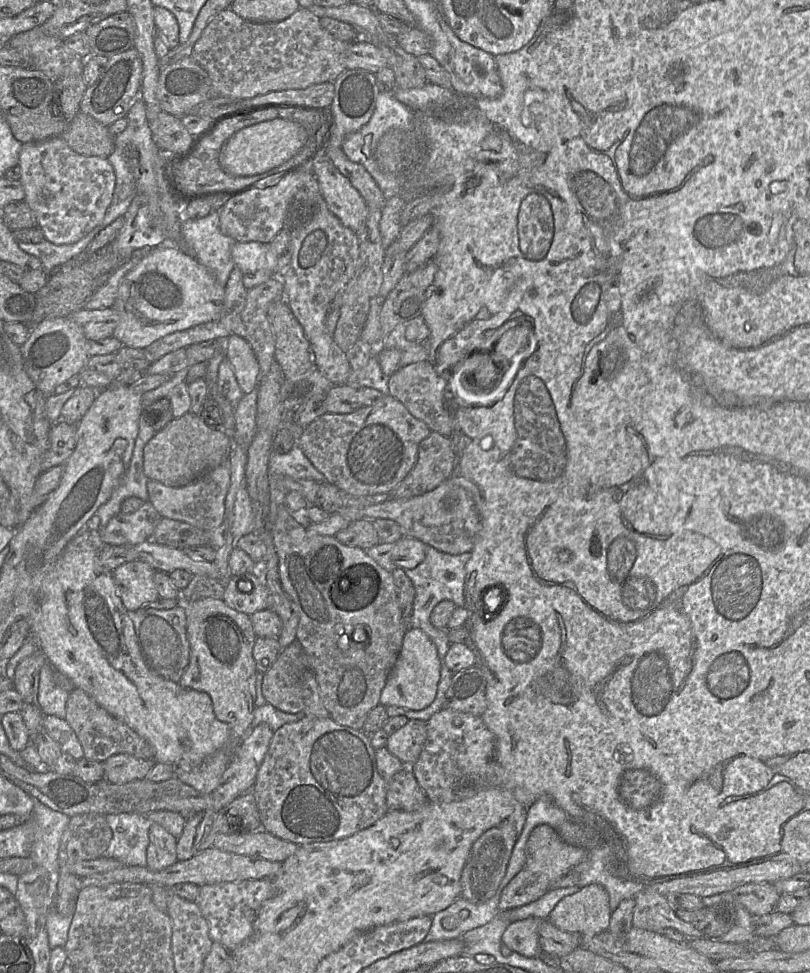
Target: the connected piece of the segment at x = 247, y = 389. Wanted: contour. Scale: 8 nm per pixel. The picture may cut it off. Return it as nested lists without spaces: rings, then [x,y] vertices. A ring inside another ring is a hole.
[[[230,334],[225,340],[225,356],[233,368],[242,392],[248,394],[255,390],[261,378],[261,372],[249,343],[236,334]]]

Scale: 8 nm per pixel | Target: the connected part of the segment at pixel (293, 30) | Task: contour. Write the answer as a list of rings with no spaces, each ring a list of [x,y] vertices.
[[[227,8],[209,21],[194,45],[191,57],[209,75],[212,96],[246,99],[274,91],[304,89],[325,82],[334,83],[346,70],[346,51],[350,44],[333,37],[321,26],[320,18],[307,8],[299,8],[287,19],[273,23],[245,21]]]

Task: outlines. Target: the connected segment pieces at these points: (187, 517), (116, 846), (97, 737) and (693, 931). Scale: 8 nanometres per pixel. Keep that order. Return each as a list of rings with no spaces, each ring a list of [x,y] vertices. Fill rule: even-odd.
[[[226,459],[196,481],[183,487],[169,487],[149,480],[149,500],[162,518],[185,522],[205,532],[219,527],[225,516],[225,500],[230,487],[230,463]]]
[[[135,812],[106,814],[105,819],[113,836],[101,857],[116,859],[125,865],[147,867],[146,853],[152,821],[145,814]]]
[[[74,688],[68,697],[65,719],[77,735],[87,759],[103,762],[110,756],[120,753],[147,760],[155,758],[155,750],[149,742],[98,705],[80,688]]]
[[[645,888],[639,891],[634,899],[633,927],[656,933],[661,933],[665,928],[673,928],[687,939],[703,937],[693,925],[676,916],[665,896]]]

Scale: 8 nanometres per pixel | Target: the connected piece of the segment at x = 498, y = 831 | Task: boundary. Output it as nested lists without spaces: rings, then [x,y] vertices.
[[[517,805],[511,815],[499,825],[484,832],[475,841],[461,873],[460,897],[472,903],[483,903],[495,894],[505,874],[513,847],[522,832],[527,810],[524,806]]]

